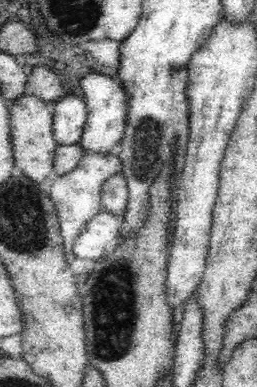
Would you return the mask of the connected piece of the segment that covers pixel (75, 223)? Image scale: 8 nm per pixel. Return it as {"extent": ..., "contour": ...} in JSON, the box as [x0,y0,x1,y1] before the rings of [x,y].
{"extent":[48,144,123,264],"contour":[[[117,144],[111,151],[103,153],[85,152],[75,170],[63,176],[57,174],[57,177],[53,178],[48,195],[58,212],[64,253],[70,264],[75,259],[72,249],[75,238],[82,232],[85,224],[90,222],[91,218],[94,218],[99,211],[103,210],[101,202],[103,185],[115,174],[122,173],[123,161],[119,159],[119,152],[121,152],[121,144]]]}

